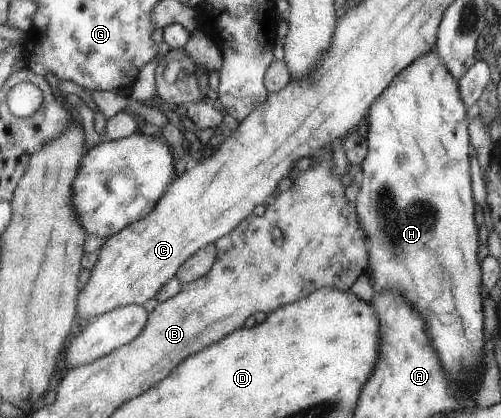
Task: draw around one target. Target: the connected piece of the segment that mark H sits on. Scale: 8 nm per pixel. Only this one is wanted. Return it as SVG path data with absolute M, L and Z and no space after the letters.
M435 50L428 54L422 54L411 65L398 73L390 82L389 87L377 98L377 101L369 107L366 120L368 131L365 137L367 152L361 163L361 180L358 194L355 198L357 218L361 229L364 231L366 246L368 247L368 260L370 268L370 281L374 294L380 294L384 290L398 290L402 298L420 312L426 318L426 330L430 330L430 346L437 352L437 358L441 362L441 368L448 379L451 392L462 392L470 395L474 393L482 382L484 370L482 370L482 346L484 346L484 334L482 334L482 298L480 298L480 266L476 260L476 226L474 226L474 204L472 204L472 192L470 192L470 174L468 174L468 134L466 134L466 110L458 91L457 80L446 70L445 64Z

